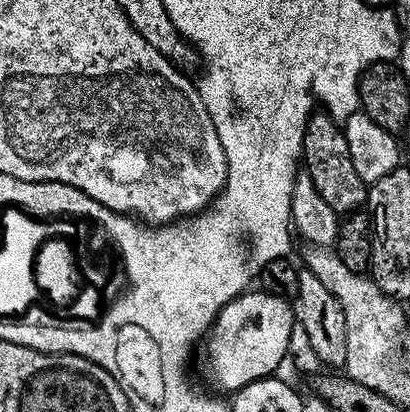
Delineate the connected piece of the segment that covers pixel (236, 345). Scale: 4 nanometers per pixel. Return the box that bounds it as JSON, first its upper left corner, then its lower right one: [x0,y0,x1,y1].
[204,291,294,391]

